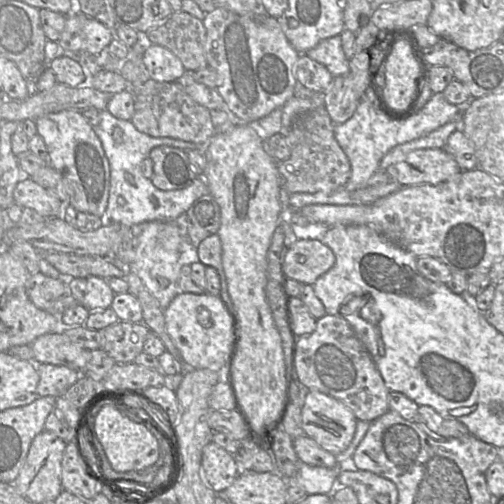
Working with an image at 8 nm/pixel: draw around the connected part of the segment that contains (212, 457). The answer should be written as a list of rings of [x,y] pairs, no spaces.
[[[214,442],[203,448],[201,468],[206,484],[215,492],[226,490],[238,476],[233,454]]]

